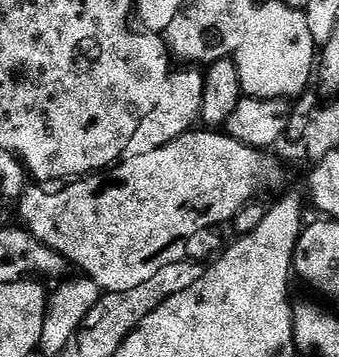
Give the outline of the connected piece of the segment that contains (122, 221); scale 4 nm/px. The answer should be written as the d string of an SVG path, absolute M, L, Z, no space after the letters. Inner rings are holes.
M191 129L176 137L172 141L168 141L165 149L154 150L148 153L142 160L142 167L146 170L146 179L130 179L130 167L126 161L119 162L114 175L110 179L103 182L102 179L93 179L88 183L80 183L77 187L73 187L69 182L59 191L54 191L51 195L45 195L45 190L38 190L26 199L24 205L17 209L16 215L20 220L21 226L26 229L34 239L42 242L43 245L51 247L56 253L66 259L67 264L71 268L79 267L81 274L85 278L91 279L98 286L99 292L105 293L124 293L128 289L136 289L136 285L144 285L144 281L149 281L155 273L160 273L160 269L164 269L164 265L176 265L183 262L184 245L190 237L196 233L205 230L213 231L220 228L221 223L229 224L233 221L242 209L255 202L254 199L261 191L274 191L282 183L282 167L276 160L270 156L265 150L256 147L245 147L240 141L236 141L232 136L219 133L214 129Z

